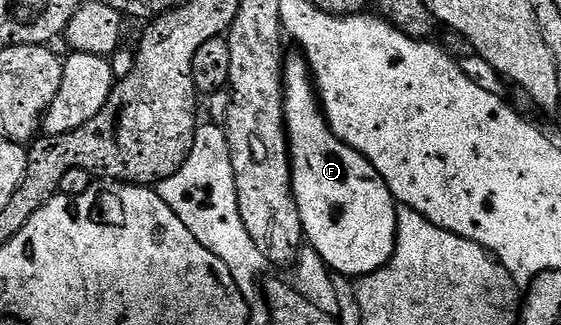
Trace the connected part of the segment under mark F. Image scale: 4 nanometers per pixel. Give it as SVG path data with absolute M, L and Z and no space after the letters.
M289 55L283 61L284 126L287 129L288 155L291 156L293 198L297 202L300 225L304 227L303 239L320 255L333 273L341 272L344 276L352 276L351 278L369 276L371 272L379 270L396 252L396 209L398 207L396 199L390 194L390 190L378 174L378 170L374 170L374 166L366 157L358 154L358 150L354 150L332 133L328 120L324 116L324 109L320 107L320 98L316 95L316 85L312 78L312 72L308 69L308 62L303 55L295 55L292 57Z

